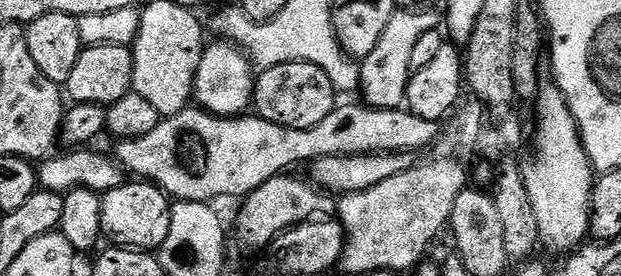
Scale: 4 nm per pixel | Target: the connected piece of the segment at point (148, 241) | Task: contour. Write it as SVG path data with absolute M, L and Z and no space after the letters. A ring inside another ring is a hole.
M127 180L102 195L102 199L103 234L111 237L116 247L155 252L165 244L165 236L169 236L172 203L158 186L146 180Z

